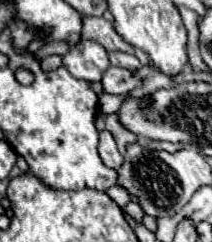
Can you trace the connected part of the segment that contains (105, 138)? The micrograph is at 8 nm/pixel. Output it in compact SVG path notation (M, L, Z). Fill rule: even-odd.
M108 130L100 132L100 146L98 146L98 152L100 152L102 162L104 162L108 168L114 168L114 170L120 168L120 164L122 164L122 154L118 152L116 142L114 142L114 138L112 138L112 134L110 134Z

